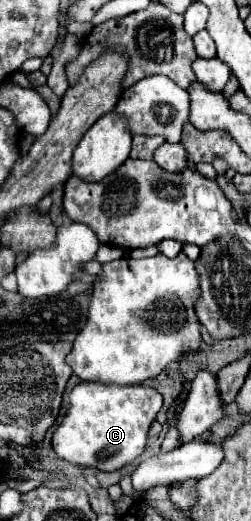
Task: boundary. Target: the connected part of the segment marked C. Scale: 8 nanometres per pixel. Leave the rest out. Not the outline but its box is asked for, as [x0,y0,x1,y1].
[52,383,162,471]

